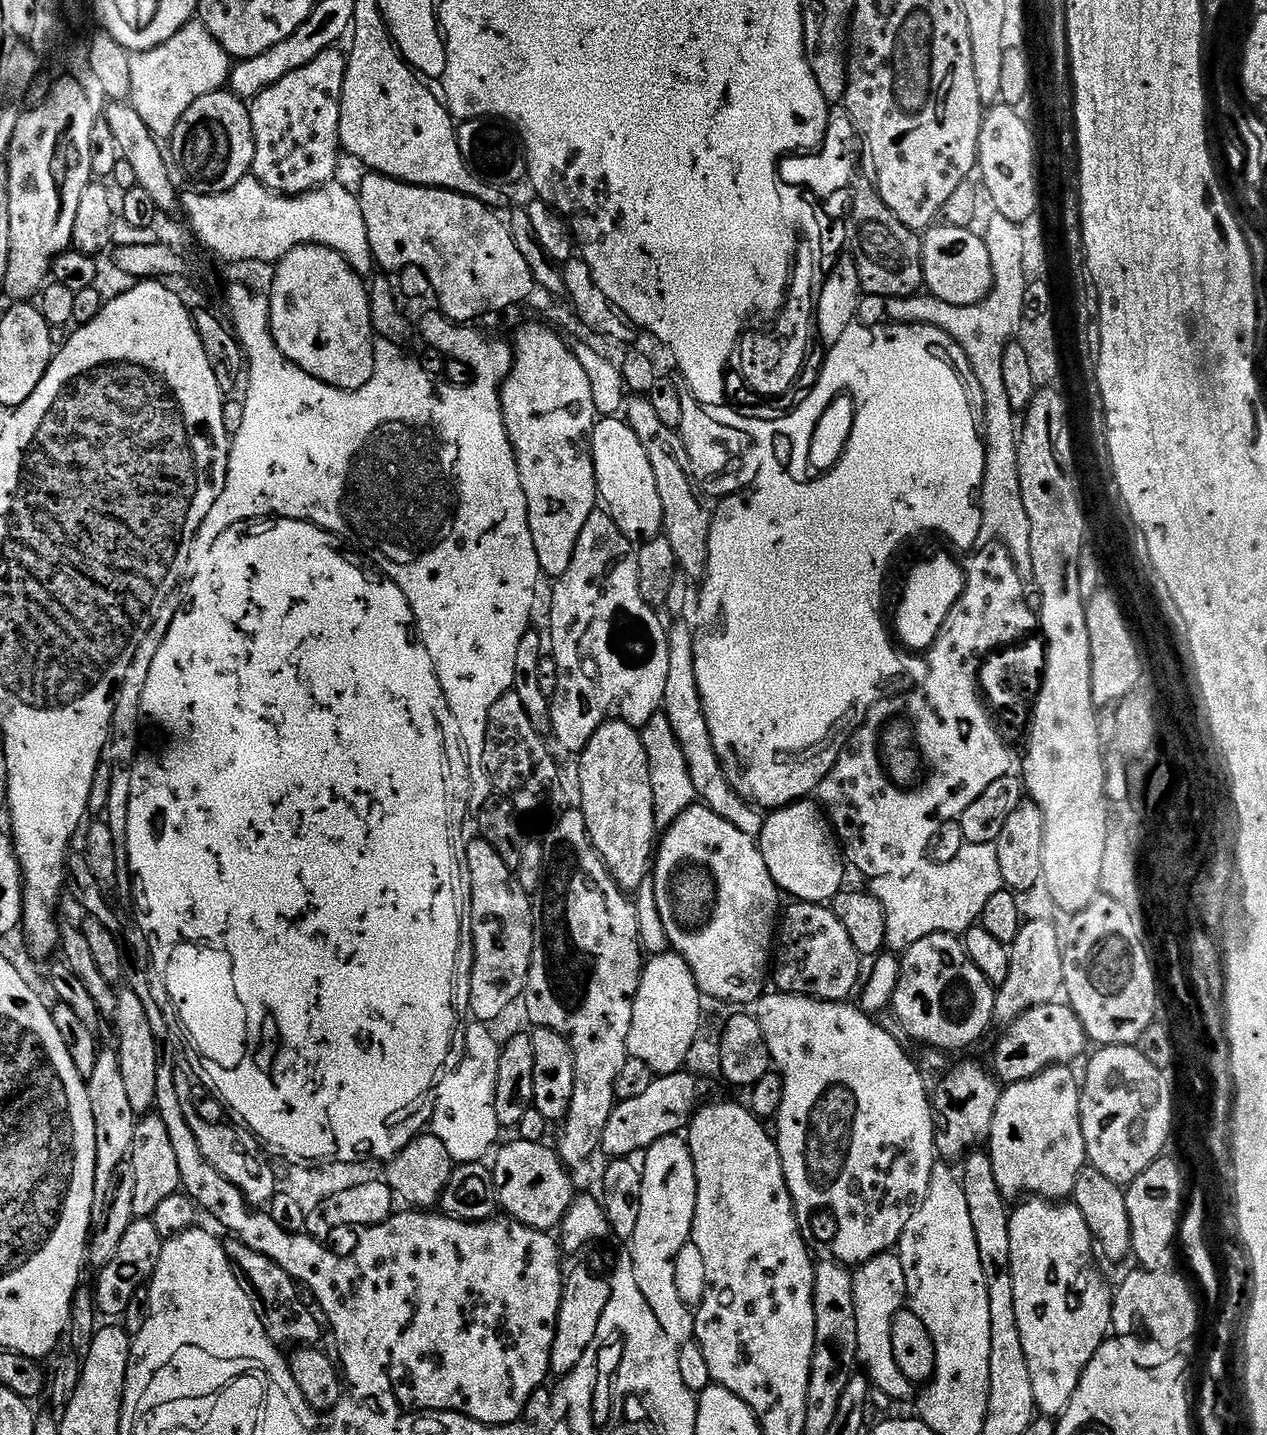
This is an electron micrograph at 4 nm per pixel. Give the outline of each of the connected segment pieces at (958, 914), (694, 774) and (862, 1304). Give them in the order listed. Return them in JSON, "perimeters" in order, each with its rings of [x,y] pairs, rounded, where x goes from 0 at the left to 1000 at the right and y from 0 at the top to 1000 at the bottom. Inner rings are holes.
{"perimeters":[[[[762,588],[759,595],[749,602],[737,602],[732,601],[732,608],[736,610],[729,610],[729,613],[717,613],[717,616],[704,616],[704,612],[695,612],[695,616],[687,616],[687,621],[693,629],[696,629],[696,634],[699,634],[700,660],[716,662],[721,656],[728,656],[734,651],[747,649],[760,651],[773,642],[777,636],[778,629],[785,622],[790,621],[789,601],[785,588]]],[[[537,431],[533,433],[534,436],[530,436],[527,440],[527,452],[529,453],[529,468],[526,469],[526,484],[524,484],[523,498],[526,499],[527,502],[532,506],[532,510],[535,514],[535,520],[538,520],[538,525],[541,528],[541,534],[545,537],[545,545],[548,545],[548,551],[549,551],[552,560],[556,562],[564,564],[564,567],[567,567],[567,570],[573,570],[573,573],[576,573],[576,576],[579,576],[582,578],[586,578],[586,581],[599,584],[603,578],[604,569],[601,568],[601,564],[593,561],[587,557],[576,548],[576,545],[573,542],[573,539],[568,533],[567,525],[564,523],[564,517],[560,511],[560,506],[557,503],[557,495],[554,492],[554,486],[551,481],[551,470],[548,470],[548,438],[545,434],[542,435],[542,431]]],[[[706,872],[698,872],[695,875],[687,877],[687,879],[678,882],[672,886],[674,896],[674,916],[677,921],[678,950],[684,957],[687,967],[691,967],[698,973],[704,976],[717,976],[721,969],[720,962],[709,955],[709,949],[706,949],[706,935],[704,925],[706,918],[714,911],[717,900],[715,899],[715,885],[712,885],[712,879]]]]}

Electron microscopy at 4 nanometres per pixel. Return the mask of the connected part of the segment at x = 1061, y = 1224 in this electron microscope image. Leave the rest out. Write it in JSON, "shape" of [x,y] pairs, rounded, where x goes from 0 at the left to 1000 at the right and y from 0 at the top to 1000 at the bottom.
{"shape":[[[811,835],[803,838],[798,843],[796,851],[797,852],[797,888],[800,891],[800,916],[803,918],[803,930],[807,930],[807,941],[810,941],[810,946],[813,952],[813,966],[816,966],[816,977],[818,983],[826,988],[833,988],[839,986],[843,981],[845,974],[848,974],[848,969],[851,969],[851,964],[860,946],[863,946],[866,941],[871,937],[873,932],[875,930],[878,924],[878,907],[879,905],[878,898],[874,898],[870,893],[865,892],[860,899],[859,903],[846,903],[846,900],[849,898],[849,894],[852,892],[852,880],[863,872],[863,866],[857,849],[855,848],[854,843],[847,838],[831,838],[830,836],[822,836],[820,835]]]}

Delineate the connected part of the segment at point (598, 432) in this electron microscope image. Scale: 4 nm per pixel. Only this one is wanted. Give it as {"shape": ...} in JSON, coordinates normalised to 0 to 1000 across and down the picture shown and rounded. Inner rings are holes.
{"shape":[[[474,291],[467,300],[467,318],[470,341],[476,353],[485,361],[488,369],[503,380],[522,373],[524,369],[522,347],[519,347],[519,336],[516,336],[516,325],[504,308],[504,302],[493,291]]]}

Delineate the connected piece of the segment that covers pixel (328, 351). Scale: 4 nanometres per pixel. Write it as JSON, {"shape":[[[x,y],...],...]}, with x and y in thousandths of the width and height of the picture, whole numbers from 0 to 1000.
{"shape":[[[242,170],[233,173],[223,178],[217,185],[218,193],[215,195],[213,211],[215,213],[215,232],[219,238],[219,244],[229,249],[242,261],[251,263],[264,270],[281,273],[292,263],[297,257],[298,237],[294,230],[294,214],[290,210],[291,201],[278,186],[268,177],[254,173],[250,170]]]}

